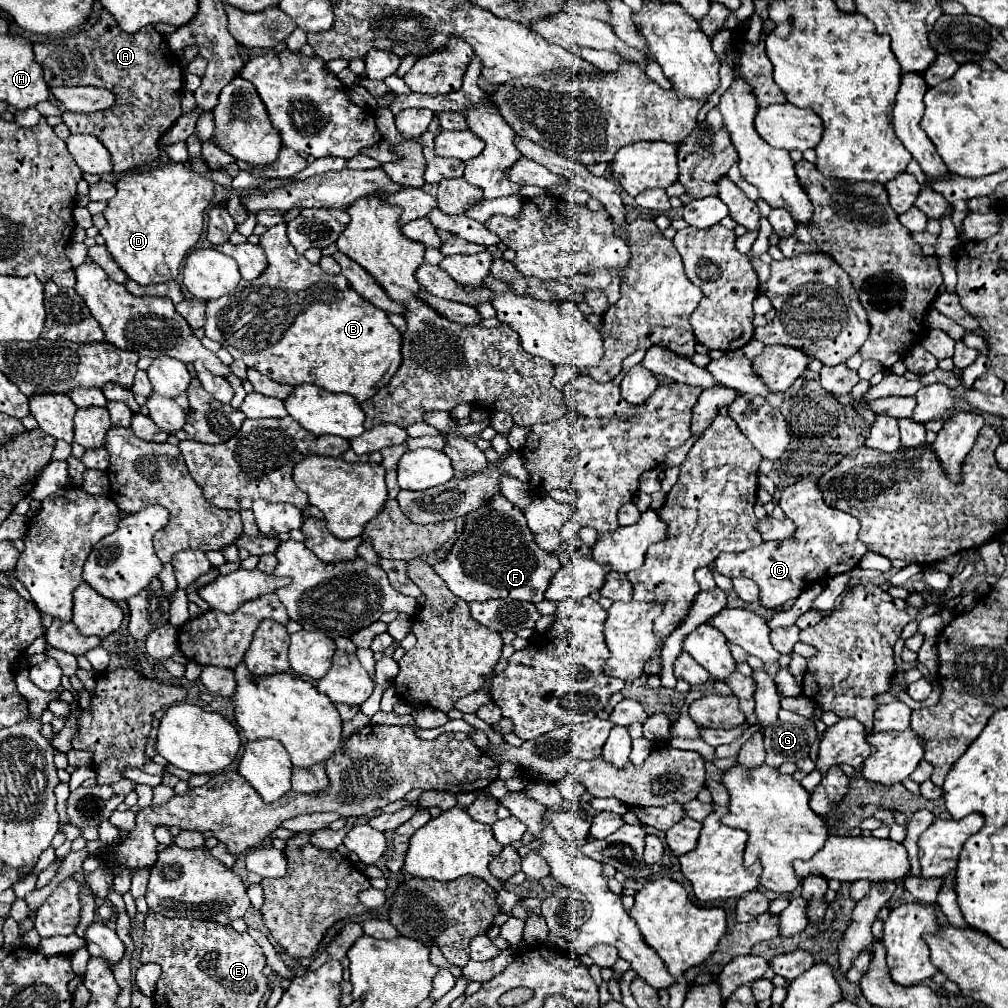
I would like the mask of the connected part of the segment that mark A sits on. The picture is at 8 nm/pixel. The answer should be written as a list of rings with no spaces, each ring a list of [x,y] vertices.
[[[102,10],[98,22],[88,30],[72,32],[68,36],[50,36],[44,42],[34,44],[36,60],[44,68],[44,78],[50,86],[96,86],[106,88],[116,96],[116,102],[106,110],[62,114],[70,132],[92,134],[108,148],[116,174],[158,160],[156,142],[180,118],[184,70],[178,56],[166,46],[166,38],[158,34],[152,24],[136,34],[128,34],[120,30],[108,10]]]

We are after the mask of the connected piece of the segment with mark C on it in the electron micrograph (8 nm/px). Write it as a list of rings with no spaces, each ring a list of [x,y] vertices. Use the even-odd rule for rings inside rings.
[[[802,480],[784,488],[778,506],[787,518],[794,521],[796,530],[786,540],[762,542],[750,550],[738,554],[720,554],[714,566],[728,578],[750,578],[760,586],[760,606],[772,612],[784,610],[790,600],[796,600],[810,584],[824,582],[836,574],[844,574],[858,566],[862,556],[868,552],[866,544],[858,538],[860,524],[854,516],[826,506],[822,490],[814,480]],[[816,522],[832,522],[816,524]]]

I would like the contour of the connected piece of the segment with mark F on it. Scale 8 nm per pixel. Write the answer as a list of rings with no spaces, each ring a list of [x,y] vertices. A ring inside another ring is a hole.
[[[494,494],[482,508],[466,516],[464,530],[448,556],[432,564],[432,568],[446,582],[450,592],[466,602],[512,598],[536,604],[544,600],[552,576],[560,570],[560,562],[534,544],[522,510],[502,494]]]

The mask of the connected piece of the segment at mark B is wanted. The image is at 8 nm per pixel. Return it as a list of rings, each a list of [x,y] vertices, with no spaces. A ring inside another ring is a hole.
[[[286,224],[268,228],[268,232],[260,236],[260,246],[268,254],[268,268],[252,282],[240,280],[230,294],[206,302],[206,336],[220,342],[232,358],[244,360],[246,366],[256,368],[280,384],[316,384],[328,392],[352,394],[358,402],[372,398],[380,388],[388,386],[402,364],[402,336],[390,324],[388,314],[360,298],[342,274],[326,274],[318,264],[298,254],[288,242]],[[266,238],[274,238],[276,248],[268,248]]]

